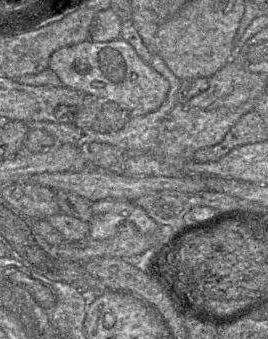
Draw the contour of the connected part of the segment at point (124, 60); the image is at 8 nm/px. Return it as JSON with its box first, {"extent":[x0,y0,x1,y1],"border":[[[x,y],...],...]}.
{"extent":[49,38,169,116],"border":[[[121,38],[109,42],[86,40],[73,46],[58,49],[50,57],[49,68],[57,74],[63,86],[98,100],[115,102],[129,110],[132,116],[157,110],[165,102],[169,91],[169,82],[149,64],[145,63],[135,49]]]}

